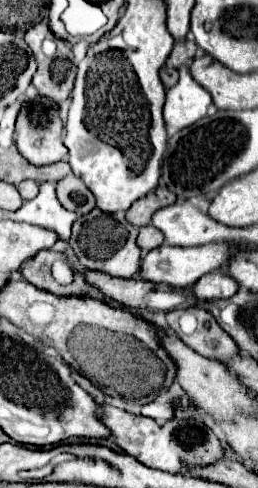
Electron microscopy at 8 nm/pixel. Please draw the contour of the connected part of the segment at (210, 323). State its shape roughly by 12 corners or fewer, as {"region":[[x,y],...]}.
{"region":[[200,307],[172,309],[168,327],[210,359],[238,353],[230,335]]}

